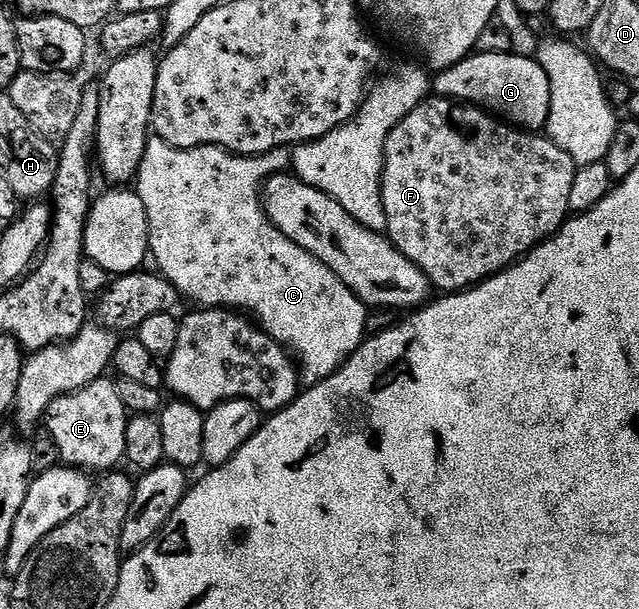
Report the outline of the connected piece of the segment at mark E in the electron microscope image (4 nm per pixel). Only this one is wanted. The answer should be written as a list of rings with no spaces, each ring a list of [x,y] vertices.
[[[102,379],[74,393],[62,393],[45,412],[43,425],[55,443],[58,458],[66,466],[101,475],[116,470],[124,462],[129,419],[130,414],[125,412],[116,384]]]

